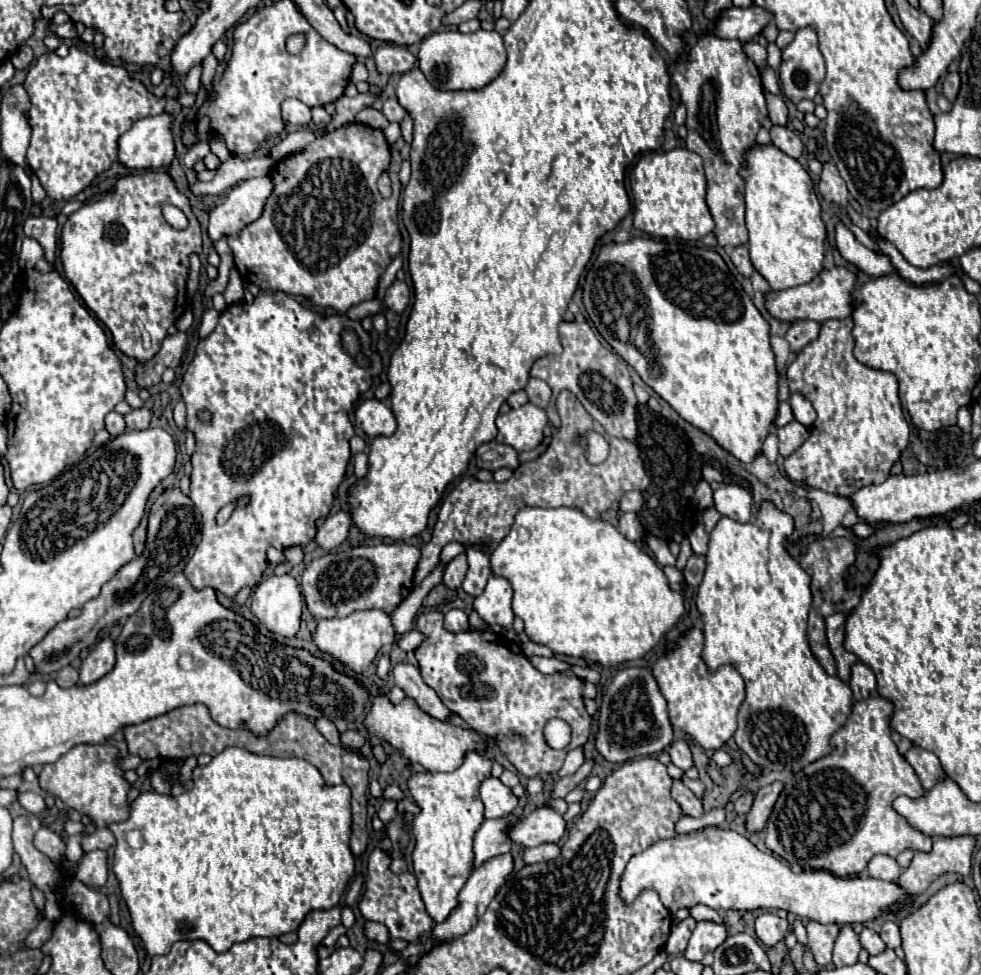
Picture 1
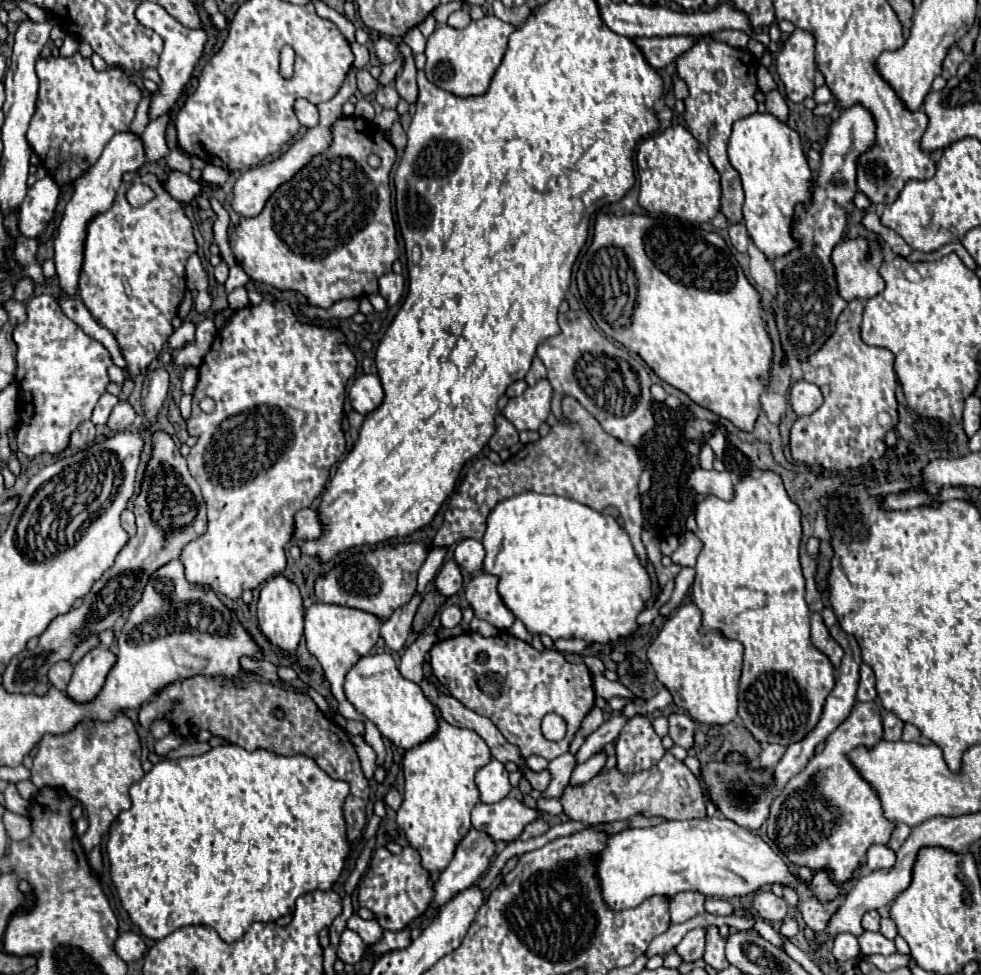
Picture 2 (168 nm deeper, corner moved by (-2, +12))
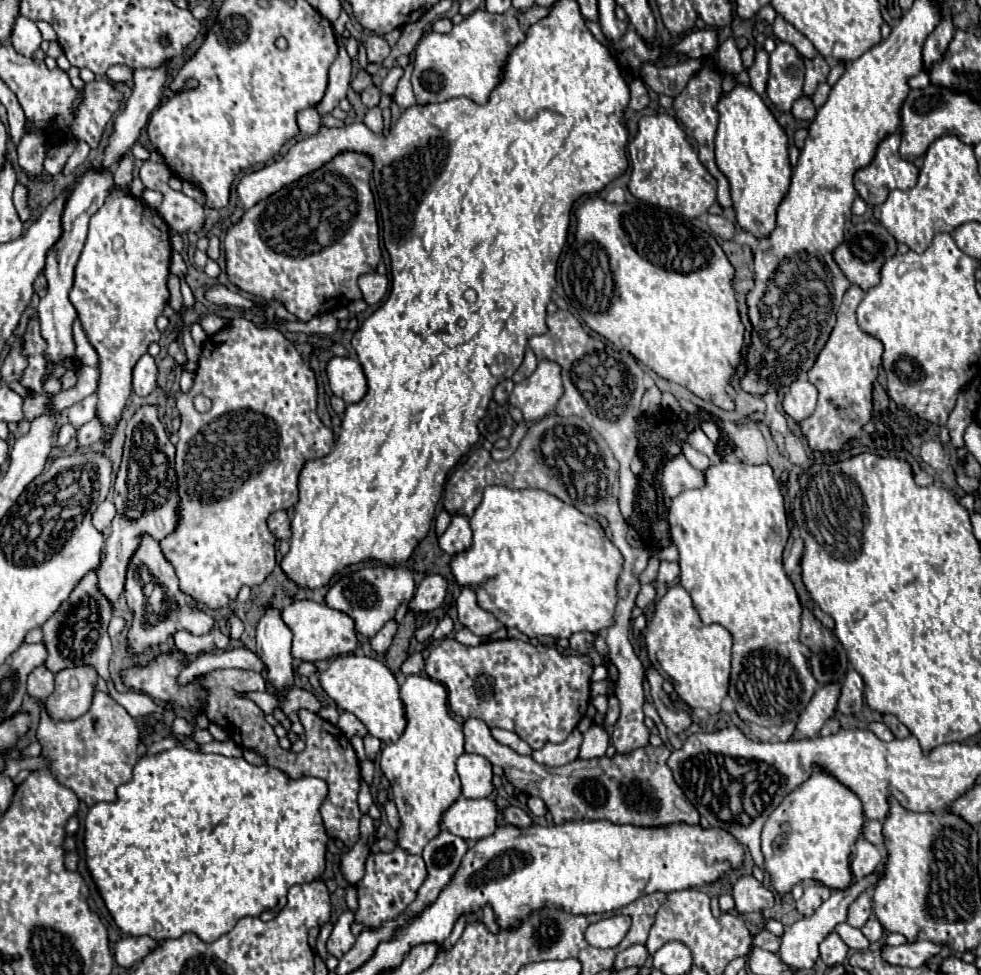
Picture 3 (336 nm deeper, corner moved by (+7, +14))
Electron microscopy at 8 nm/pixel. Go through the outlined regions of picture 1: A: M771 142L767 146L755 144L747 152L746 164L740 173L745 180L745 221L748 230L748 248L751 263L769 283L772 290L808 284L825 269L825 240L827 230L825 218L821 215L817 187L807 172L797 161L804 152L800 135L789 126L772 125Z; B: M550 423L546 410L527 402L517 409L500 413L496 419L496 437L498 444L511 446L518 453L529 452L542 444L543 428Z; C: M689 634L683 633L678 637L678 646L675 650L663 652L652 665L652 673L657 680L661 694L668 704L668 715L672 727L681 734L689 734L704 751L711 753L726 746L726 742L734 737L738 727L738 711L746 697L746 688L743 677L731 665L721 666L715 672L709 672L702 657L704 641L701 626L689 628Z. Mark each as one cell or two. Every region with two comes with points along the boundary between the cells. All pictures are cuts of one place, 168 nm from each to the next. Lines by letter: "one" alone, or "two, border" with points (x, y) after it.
A: two, border (771, 143), (784, 153), (796, 159)
B: one
C: one

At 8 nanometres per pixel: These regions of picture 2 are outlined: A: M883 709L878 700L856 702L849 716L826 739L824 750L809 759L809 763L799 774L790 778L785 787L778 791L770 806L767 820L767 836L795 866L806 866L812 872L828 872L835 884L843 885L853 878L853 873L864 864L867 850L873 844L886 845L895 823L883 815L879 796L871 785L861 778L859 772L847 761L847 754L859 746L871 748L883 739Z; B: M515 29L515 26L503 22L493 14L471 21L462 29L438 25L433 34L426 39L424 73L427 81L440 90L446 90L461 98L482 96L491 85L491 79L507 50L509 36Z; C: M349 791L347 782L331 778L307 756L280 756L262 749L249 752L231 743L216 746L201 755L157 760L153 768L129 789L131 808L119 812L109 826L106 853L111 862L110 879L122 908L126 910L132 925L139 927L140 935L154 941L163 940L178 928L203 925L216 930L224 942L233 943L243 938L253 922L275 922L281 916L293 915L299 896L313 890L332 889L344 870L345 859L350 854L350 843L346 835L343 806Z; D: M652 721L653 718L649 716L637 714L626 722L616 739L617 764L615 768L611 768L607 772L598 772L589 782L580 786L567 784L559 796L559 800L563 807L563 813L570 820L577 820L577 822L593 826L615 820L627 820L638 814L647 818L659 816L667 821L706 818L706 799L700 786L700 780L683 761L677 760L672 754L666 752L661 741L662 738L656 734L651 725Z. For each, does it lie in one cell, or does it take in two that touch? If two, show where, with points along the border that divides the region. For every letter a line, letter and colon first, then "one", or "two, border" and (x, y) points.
A: one
B: one
C: one
D: two, border (666, 752), (647, 769), (624, 773), (615, 767)

